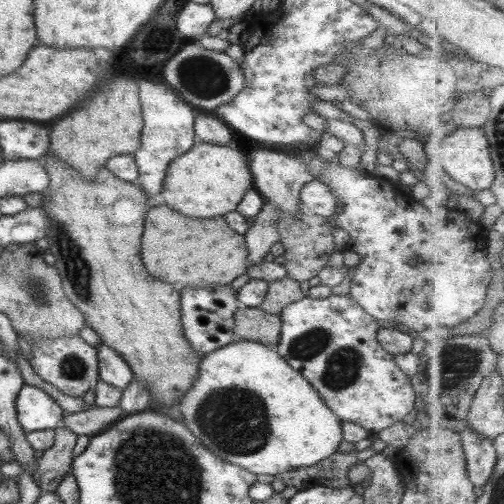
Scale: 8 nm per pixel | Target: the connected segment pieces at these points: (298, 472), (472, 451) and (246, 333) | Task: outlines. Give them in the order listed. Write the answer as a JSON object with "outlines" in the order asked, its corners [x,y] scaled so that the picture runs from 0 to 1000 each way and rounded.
{"outlines":[[[[661,897],[657,907],[627,919],[617,929],[589,929],[546,942],[565,964],[581,964],[589,972],[605,972],[613,964],[647,964],[657,968],[685,968],[696,964],[690,956],[690,935],[712,921],[706,897]]],[[[931,839],[925,853],[913,859],[921,877],[921,895],[929,913],[931,946],[942,964],[960,966],[982,942],[992,901],[980,885],[980,873],[960,869]]],[[[482,609],[464,619],[462,663],[474,675],[548,687],[556,667],[556,643],[552,625],[510,611]]]]}

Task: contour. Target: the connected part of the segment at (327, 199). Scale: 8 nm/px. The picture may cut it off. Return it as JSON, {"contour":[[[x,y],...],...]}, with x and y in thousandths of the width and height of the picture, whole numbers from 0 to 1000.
{"contour":[[[625,353],[597,369],[593,399],[607,423],[651,435],[673,409],[671,397],[661,391],[653,371]]]}

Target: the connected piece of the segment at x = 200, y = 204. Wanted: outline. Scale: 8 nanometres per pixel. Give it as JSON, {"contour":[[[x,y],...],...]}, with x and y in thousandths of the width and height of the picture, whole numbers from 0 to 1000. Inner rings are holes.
{"contour":[[[395,282],[335,321],[313,401],[375,433],[423,433],[468,419],[478,391],[502,373],[502,349],[480,290]]]}

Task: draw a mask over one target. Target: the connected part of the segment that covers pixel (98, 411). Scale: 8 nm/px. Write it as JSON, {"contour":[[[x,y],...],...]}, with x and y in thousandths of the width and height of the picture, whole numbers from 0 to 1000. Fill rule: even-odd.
{"contour":[[[234,806],[224,810],[181,808],[169,815],[133,821],[133,825],[123,827],[117,847],[129,845],[149,863],[169,863],[181,869],[216,851],[236,833],[240,821]]]}

